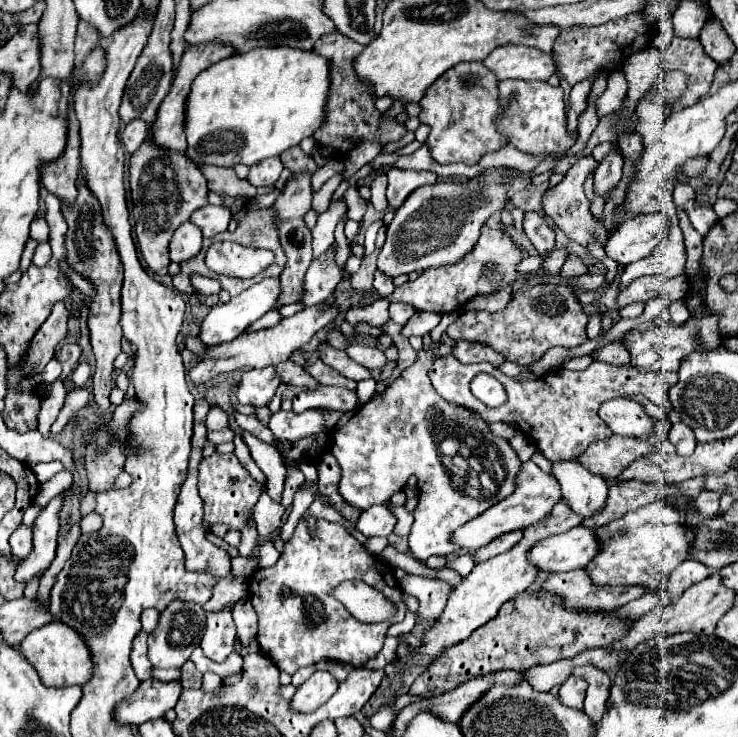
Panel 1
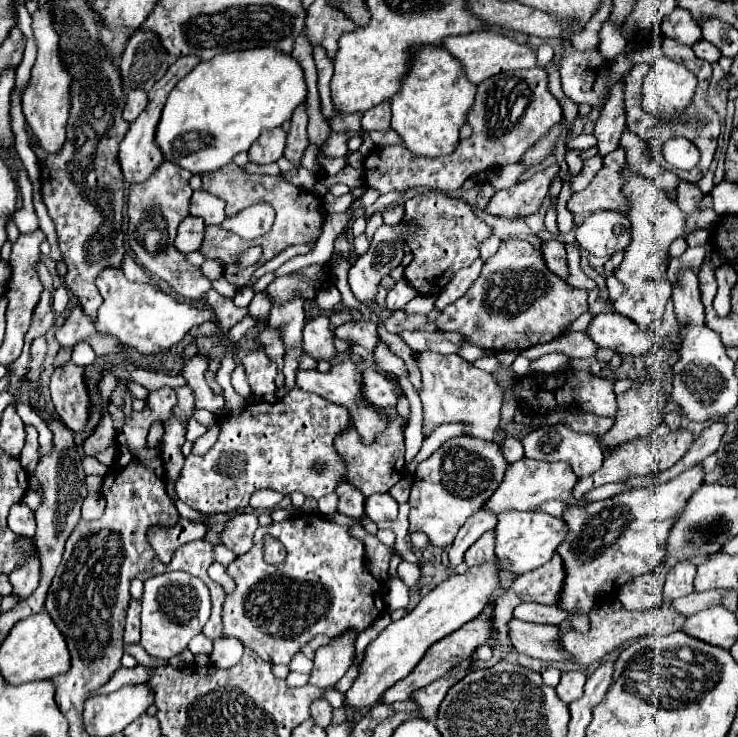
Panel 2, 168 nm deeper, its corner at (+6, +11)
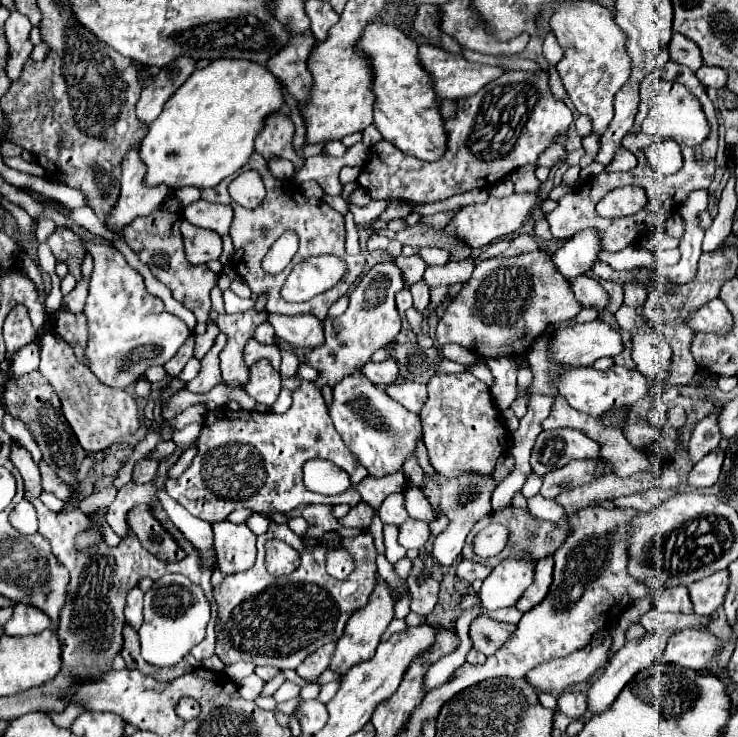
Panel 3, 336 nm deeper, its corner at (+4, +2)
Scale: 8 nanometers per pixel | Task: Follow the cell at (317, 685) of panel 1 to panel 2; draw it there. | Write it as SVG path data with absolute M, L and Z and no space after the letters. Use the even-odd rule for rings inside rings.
M346 632L338 636L338 640L332 640L330 646L318 648L308 684L324 688L324 690L334 686L352 664L354 638L356 638L354 632Z

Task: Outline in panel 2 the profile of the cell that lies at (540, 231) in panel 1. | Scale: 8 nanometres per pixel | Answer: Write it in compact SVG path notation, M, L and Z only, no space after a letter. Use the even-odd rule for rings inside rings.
M544 240L540 246L542 258L548 266L548 270L552 270L554 274L558 274L560 278L568 276L568 264L566 264L566 250L564 244L558 240Z

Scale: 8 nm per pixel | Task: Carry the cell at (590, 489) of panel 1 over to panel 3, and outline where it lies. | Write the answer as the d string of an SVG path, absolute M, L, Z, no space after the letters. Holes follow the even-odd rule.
M552 429L542 431L532 449L530 465L538 475L550 473L552 469L564 467L574 459L596 459L600 455L600 445L586 437L578 429Z

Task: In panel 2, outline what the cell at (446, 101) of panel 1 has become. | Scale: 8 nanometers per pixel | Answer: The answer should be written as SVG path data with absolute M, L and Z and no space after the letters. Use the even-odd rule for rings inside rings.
M424 48L414 58L414 64L410 68L408 78L404 80L402 90L394 94L390 100L392 102L392 128L402 136L404 146L414 154L430 156L430 158L450 154L460 142L458 132L466 124L470 106L474 106L474 96L476 96L476 84L470 84L470 80L466 80L466 72L462 72L462 66L458 64L458 60L454 60L454 56L450 56L450 52Z

